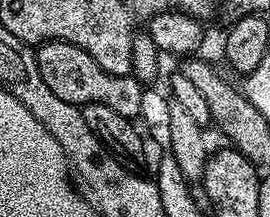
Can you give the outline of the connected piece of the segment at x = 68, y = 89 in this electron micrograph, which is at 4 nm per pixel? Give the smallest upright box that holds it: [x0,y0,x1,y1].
[34,41,145,120]

